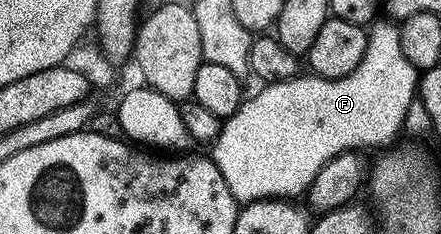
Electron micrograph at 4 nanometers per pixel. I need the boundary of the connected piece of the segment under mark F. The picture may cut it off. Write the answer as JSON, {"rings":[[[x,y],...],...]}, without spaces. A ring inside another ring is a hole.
{"rings":[[[379,17],[368,26],[367,29],[367,43],[363,59],[353,72],[341,78],[329,79],[320,77],[314,73],[305,73],[291,77],[289,80],[275,81],[262,86],[261,91],[257,92],[253,97],[249,96],[242,100],[240,106],[233,112],[233,114],[223,121],[223,127],[219,132],[218,139],[212,142],[211,145],[211,158],[216,167],[221,171],[221,175],[225,176],[225,183],[229,184],[229,191],[232,191],[235,201],[241,205],[253,201],[262,201],[268,199],[293,199],[302,196],[308,186],[311,185],[321,169],[337,154],[342,152],[352,152],[362,150],[361,147],[377,147],[381,149],[384,147],[392,146],[396,141],[395,137],[398,135],[408,113],[409,109],[414,104],[418,94],[418,78],[419,71],[410,63],[403,53],[400,41],[400,26],[390,18]]]}

